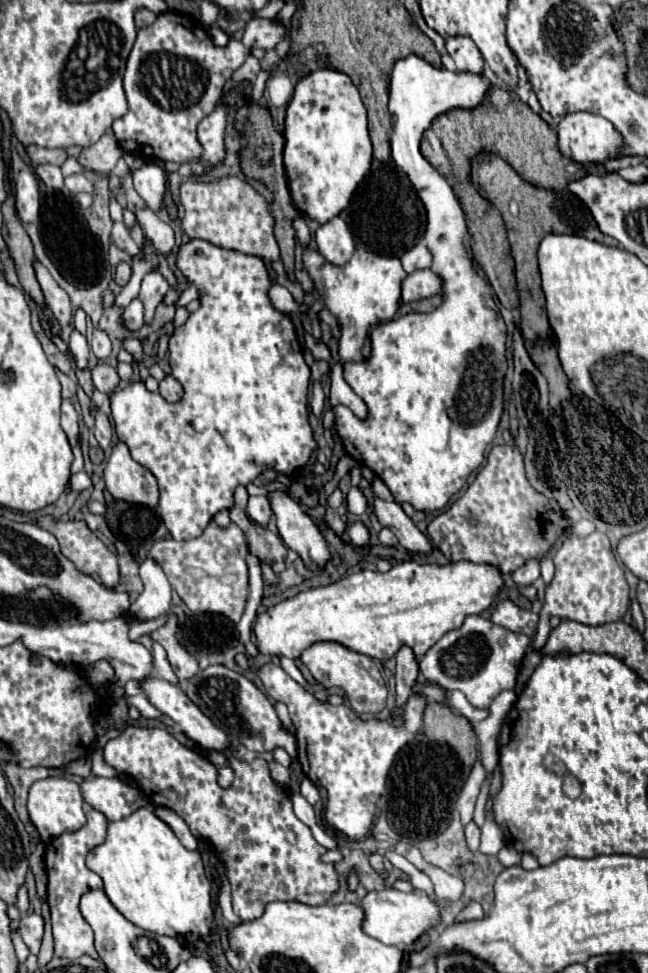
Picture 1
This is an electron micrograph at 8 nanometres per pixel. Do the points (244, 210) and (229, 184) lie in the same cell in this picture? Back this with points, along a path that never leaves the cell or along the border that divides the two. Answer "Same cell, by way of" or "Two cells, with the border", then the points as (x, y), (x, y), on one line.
Same cell, by way of (243, 209)

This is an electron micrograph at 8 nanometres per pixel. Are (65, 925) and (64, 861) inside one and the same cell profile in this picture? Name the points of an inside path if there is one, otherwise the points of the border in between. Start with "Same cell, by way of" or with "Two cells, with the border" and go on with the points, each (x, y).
Same cell, by way of (75, 893)

